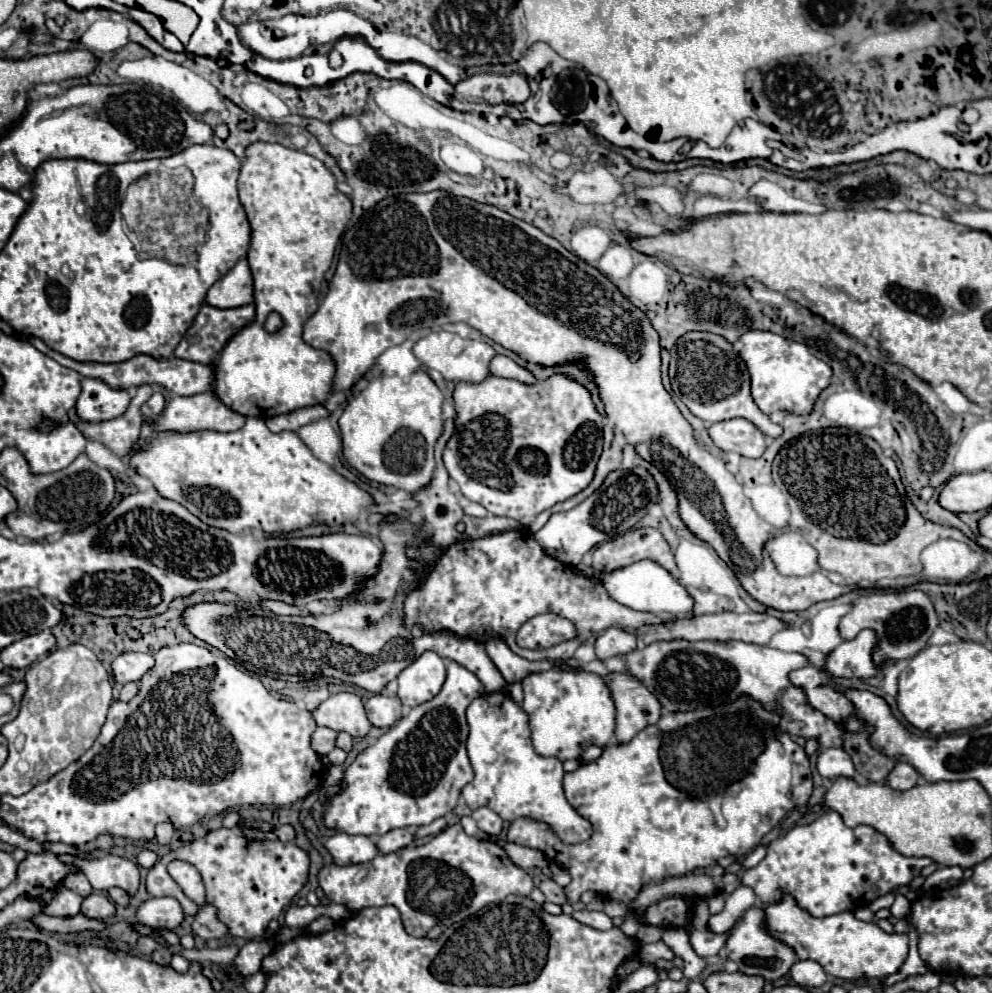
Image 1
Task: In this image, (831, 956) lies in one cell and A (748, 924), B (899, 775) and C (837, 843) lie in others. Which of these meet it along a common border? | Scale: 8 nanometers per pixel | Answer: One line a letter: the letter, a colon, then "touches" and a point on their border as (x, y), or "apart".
A: touches (774, 937)
B: apart
C: touches (804, 907)

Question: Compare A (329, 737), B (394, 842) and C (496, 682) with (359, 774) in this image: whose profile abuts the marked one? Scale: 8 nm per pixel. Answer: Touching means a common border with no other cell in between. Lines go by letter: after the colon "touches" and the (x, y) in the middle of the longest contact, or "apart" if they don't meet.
A: apart
B: touches (393, 829)
C: touches (470, 671)

